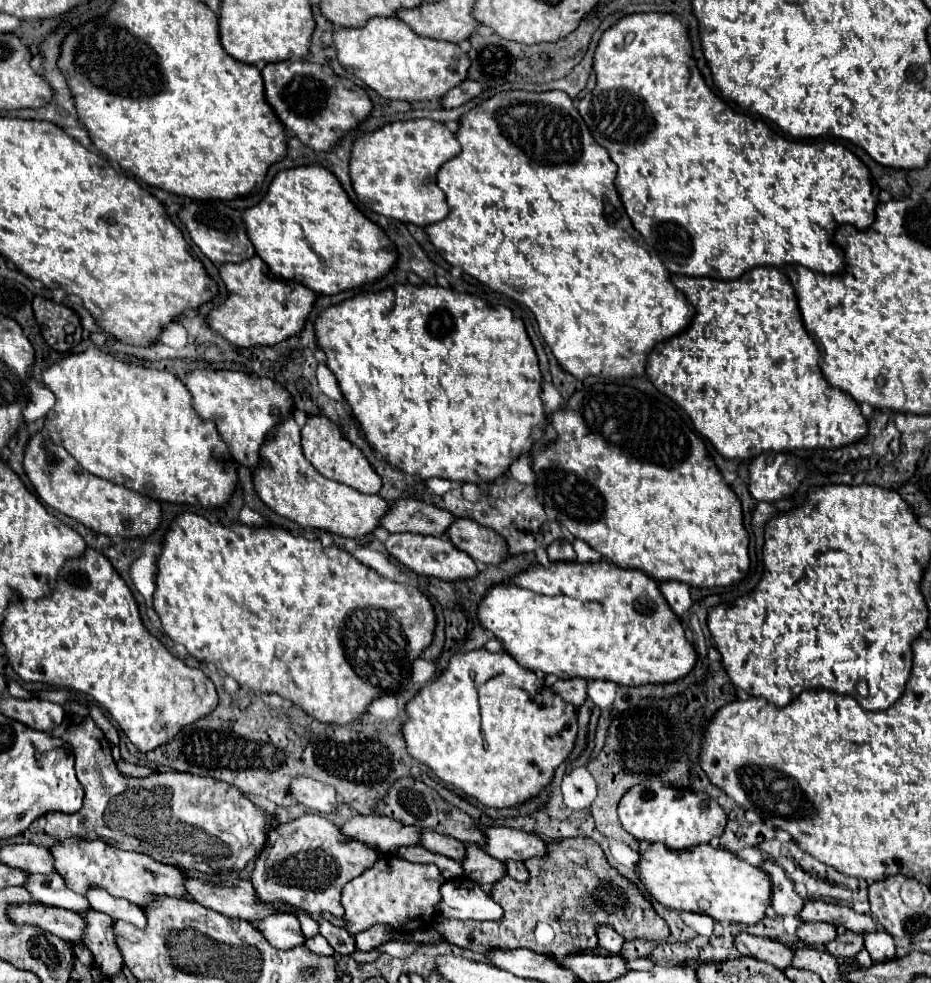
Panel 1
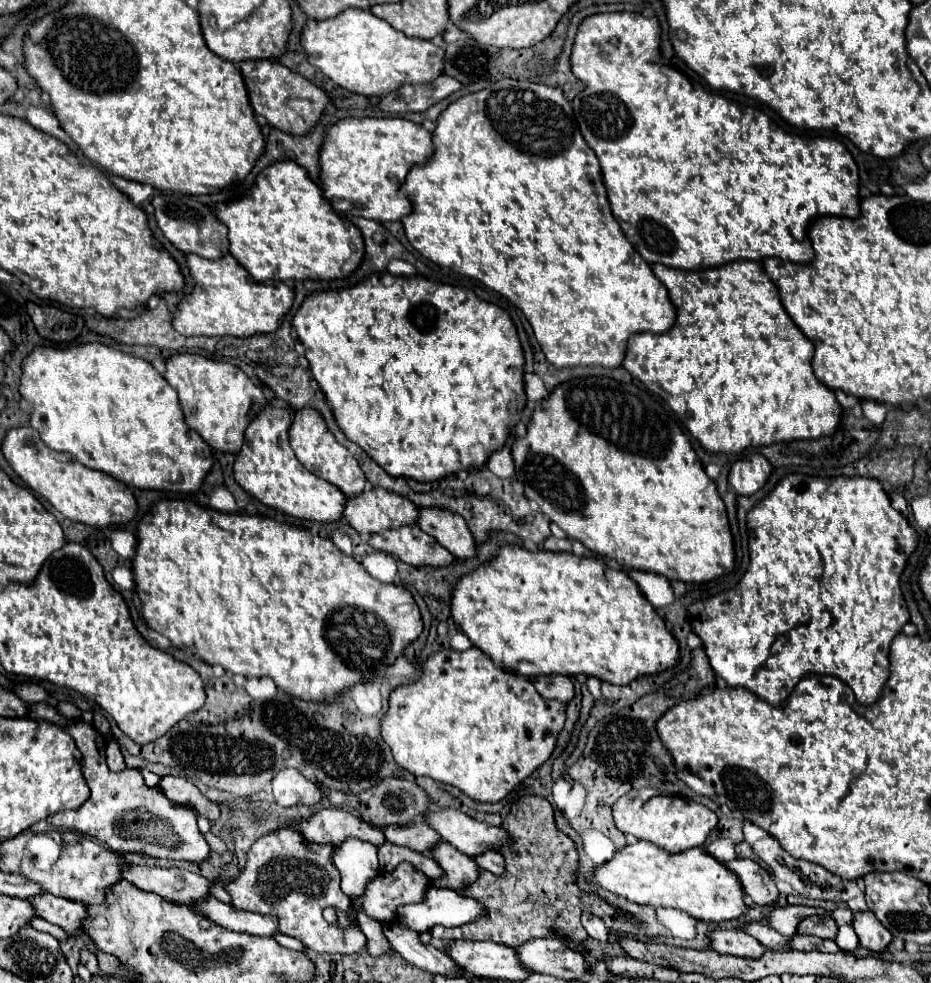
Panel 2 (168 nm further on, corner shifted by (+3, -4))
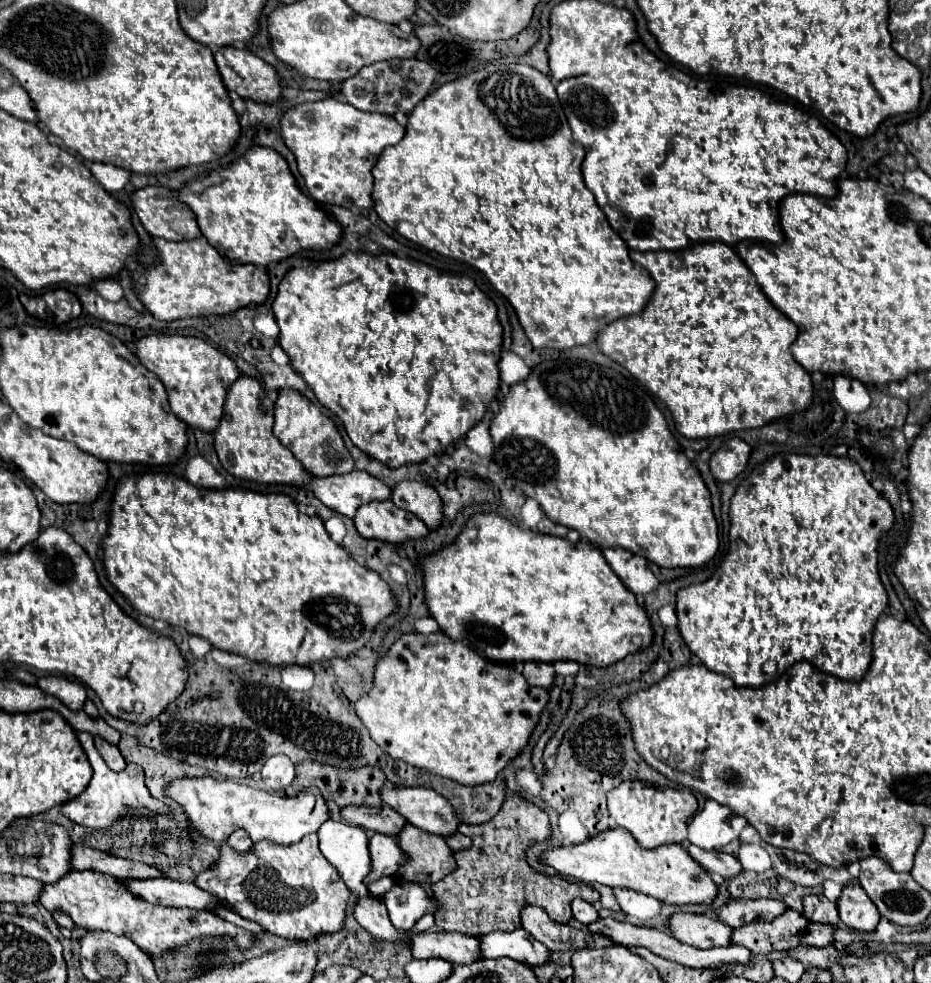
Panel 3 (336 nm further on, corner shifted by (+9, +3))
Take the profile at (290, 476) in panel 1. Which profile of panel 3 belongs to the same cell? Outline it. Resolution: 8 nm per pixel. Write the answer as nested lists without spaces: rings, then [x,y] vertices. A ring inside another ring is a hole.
[[[241,375],[229,389],[223,421],[213,433],[219,461],[227,473],[245,481],[255,481],[263,485],[295,485],[301,489],[309,489],[313,479],[311,473],[307,473],[303,469],[303,463],[293,457],[291,449],[283,447],[273,435],[273,409],[275,403],[267,397],[263,385],[247,375]]]

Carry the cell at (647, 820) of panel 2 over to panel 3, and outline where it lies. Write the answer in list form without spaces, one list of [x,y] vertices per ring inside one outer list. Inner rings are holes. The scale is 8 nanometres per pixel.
[[[625,781],[607,793],[607,807],[611,819],[633,833],[637,843],[645,849],[657,849],[669,843],[683,843],[687,839],[687,821],[697,813],[697,799],[689,789],[657,789],[641,785],[641,781]]]

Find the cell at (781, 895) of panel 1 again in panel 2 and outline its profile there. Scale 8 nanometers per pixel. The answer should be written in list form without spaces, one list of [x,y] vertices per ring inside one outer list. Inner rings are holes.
[[[729,860],[723,862],[725,868],[729,868],[731,872],[735,872],[739,884],[743,886],[743,892],[755,902],[755,904],[773,904],[779,896],[777,886],[773,884],[773,880],[769,878],[767,870],[761,868],[757,862],[753,860]]]

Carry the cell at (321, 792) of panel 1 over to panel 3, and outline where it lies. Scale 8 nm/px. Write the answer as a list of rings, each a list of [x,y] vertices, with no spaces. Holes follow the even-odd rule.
[[[275,755],[265,761],[261,775],[263,775],[263,783],[267,789],[283,791],[295,779],[295,765],[287,757]]]

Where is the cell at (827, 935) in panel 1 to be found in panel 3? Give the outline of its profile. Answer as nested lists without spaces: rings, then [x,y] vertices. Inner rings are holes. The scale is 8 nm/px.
[[[807,895],[803,899],[803,917],[811,923],[825,923],[825,925],[839,923],[835,903],[831,903],[825,895]]]

